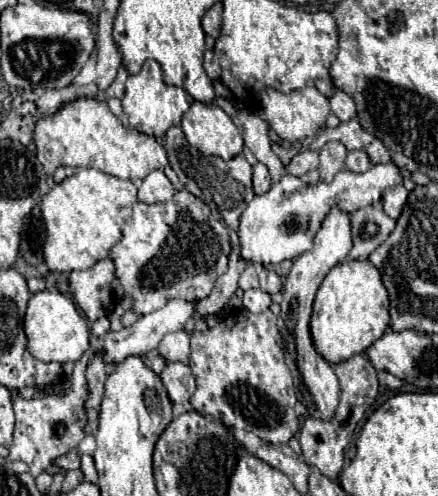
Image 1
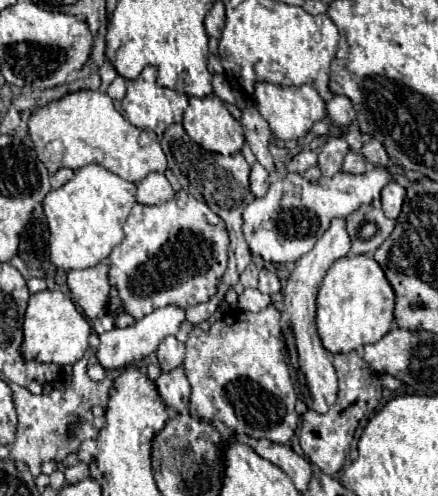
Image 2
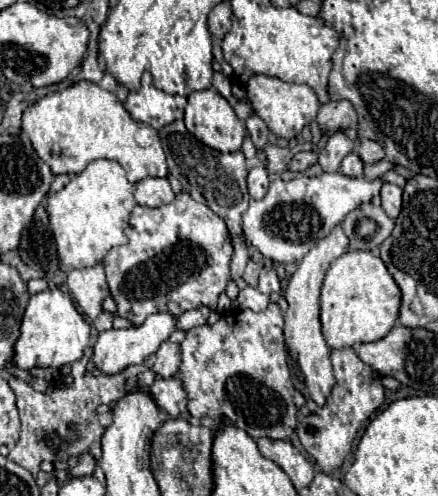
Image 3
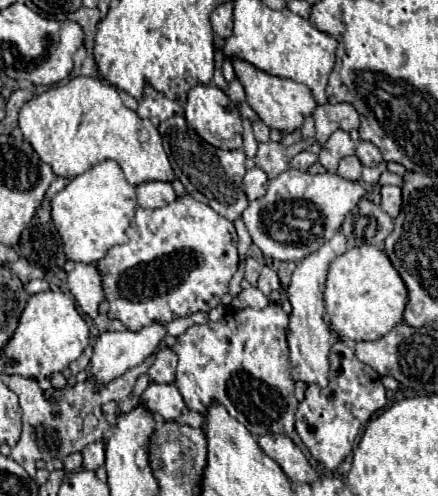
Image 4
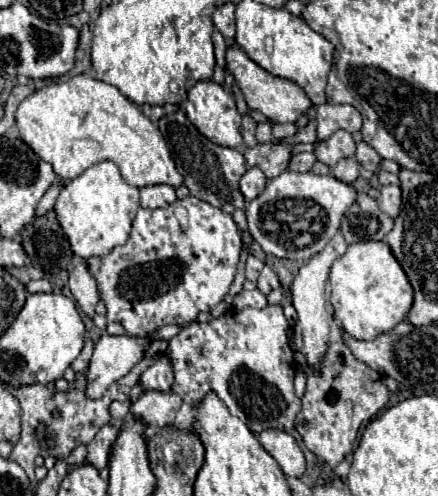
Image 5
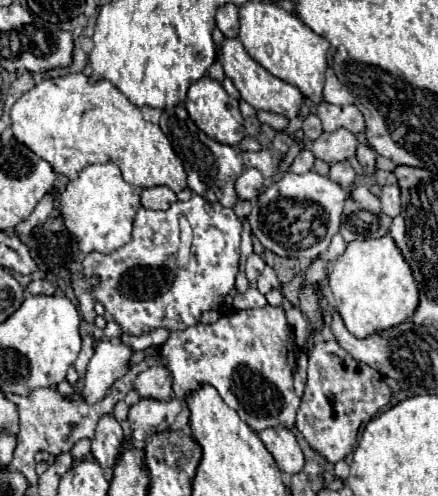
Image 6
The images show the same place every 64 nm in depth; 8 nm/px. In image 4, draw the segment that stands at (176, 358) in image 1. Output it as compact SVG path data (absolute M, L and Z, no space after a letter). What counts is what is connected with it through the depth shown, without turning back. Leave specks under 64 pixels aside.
M162 348L156 354L154 364L148 370L148 376L152 382L174 382L174 374L176 374L176 352L172 348Z

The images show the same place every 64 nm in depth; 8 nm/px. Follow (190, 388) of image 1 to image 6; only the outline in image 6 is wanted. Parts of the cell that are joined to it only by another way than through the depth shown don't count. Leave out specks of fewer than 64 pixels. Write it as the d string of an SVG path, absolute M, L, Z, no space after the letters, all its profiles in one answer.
M142 398L138 404L130 408L128 422L132 426L132 436L136 442L142 442L146 438L146 432L152 428L156 432L168 430L180 412L180 400L156 400L156 398Z

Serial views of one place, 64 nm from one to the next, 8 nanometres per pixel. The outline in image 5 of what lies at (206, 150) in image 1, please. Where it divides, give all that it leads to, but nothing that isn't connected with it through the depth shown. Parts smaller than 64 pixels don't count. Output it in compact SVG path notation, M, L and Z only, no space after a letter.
M202 80L196 82L196 86L188 92L188 102L186 102L186 116L188 120L198 128L198 132L202 136L206 136L208 140L212 140L218 146L224 148L240 148L242 146L242 116L236 110L236 102L232 98L230 92L226 92L220 84L216 84L214 80Z

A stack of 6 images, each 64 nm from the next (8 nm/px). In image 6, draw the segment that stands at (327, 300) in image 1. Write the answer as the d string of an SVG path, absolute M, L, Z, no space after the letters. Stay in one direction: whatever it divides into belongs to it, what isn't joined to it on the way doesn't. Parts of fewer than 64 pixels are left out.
M388 236L350 242L346 252L332 264L328 284L338 314L342 316L348 332L356 338L368 338L376 332L402 324L418 306L418 288L412 272Z

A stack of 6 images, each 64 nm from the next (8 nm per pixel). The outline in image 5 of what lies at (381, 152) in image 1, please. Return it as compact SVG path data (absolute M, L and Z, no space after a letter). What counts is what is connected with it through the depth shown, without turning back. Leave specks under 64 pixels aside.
M360 142L360 144L356 146L356 160L358 160L366 170L370 170L370 172L378 172L378 170L380 170L380 162L382 162L382 158L378 156L378 152L376 152L372 146L368 146L366 142Z

